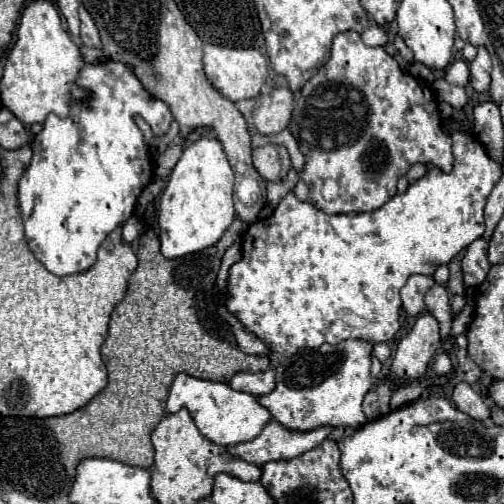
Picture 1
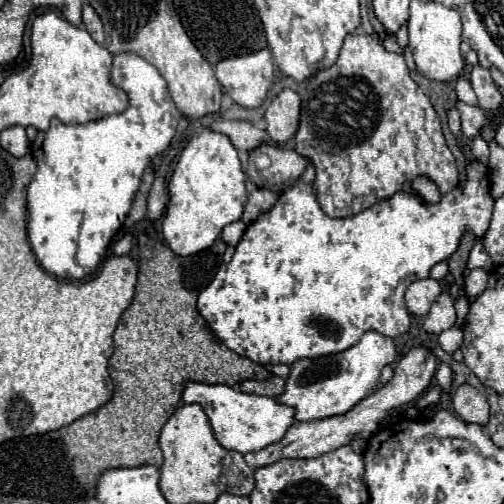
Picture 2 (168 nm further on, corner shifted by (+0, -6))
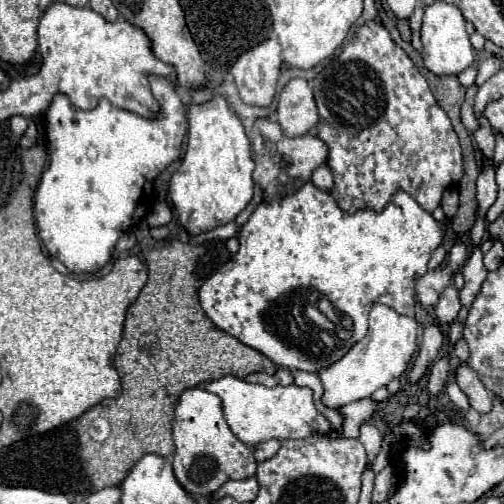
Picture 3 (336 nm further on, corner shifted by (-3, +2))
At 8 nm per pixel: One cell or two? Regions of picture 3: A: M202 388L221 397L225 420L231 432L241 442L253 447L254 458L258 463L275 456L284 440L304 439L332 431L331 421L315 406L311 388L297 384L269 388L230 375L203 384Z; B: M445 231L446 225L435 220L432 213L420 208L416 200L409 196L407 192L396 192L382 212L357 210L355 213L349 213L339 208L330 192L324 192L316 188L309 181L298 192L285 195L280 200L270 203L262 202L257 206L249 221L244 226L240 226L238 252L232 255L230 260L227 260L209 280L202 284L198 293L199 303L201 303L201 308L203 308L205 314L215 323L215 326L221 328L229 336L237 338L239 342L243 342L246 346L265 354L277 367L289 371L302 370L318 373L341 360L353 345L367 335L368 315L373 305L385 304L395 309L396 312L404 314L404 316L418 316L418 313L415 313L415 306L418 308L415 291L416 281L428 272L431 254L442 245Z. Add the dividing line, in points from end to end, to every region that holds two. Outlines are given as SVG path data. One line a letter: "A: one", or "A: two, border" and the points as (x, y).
A: two, border (281, 441), (275, 438), (267, 439), (253, 447)
B: one

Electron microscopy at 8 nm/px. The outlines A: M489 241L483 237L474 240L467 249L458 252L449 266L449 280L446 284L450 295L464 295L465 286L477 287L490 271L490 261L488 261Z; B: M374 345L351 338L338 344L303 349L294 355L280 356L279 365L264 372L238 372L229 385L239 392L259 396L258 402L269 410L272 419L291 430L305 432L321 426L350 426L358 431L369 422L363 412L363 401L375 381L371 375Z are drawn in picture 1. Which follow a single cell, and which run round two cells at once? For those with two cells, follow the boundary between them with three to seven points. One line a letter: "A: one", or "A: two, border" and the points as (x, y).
A: two, border (465, 249), (465, 254), (460, 262), (462, 281), (465, 285)
B: two, border (274, 368), (275, 385), (273, 389), (259, 397)

